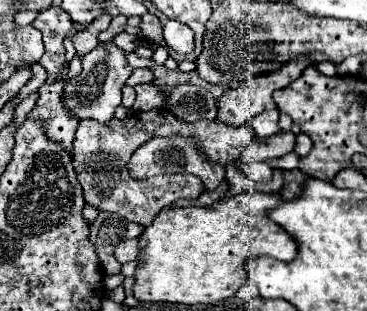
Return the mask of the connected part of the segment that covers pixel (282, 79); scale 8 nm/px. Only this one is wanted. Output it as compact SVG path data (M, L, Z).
M294 56L294 60L290 60L290 64L286 64L286 68L280 68L278 72L270 72L266 76L258 76L254 80L246 80L240 88L234 88L234 90L226 90L220 98L218 98L218 120L224 122L224 124L232 124L232 126L240 126L248 120L252 120L254 116L258 116L260 112L264 110L272 110L276 108L274 100L272 100L272 92L278 90L278 88L284 88L288 86L290 82L294 82L300 72L306 68L306 66L312 66L316 60L316 56Z

